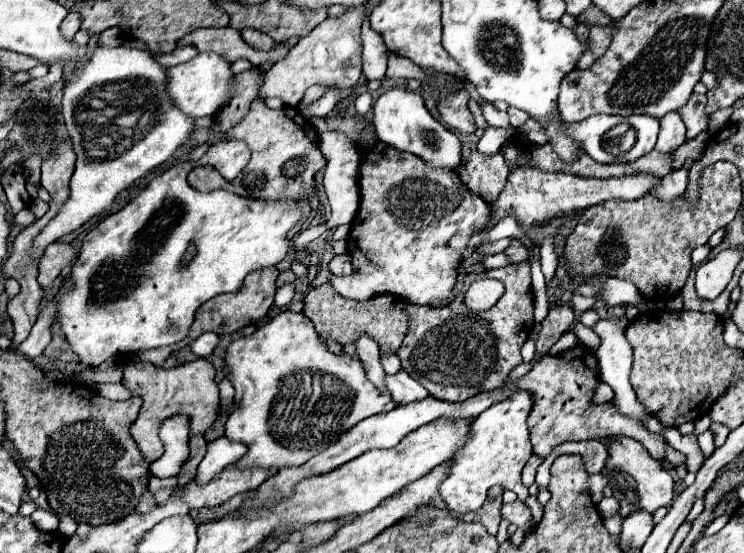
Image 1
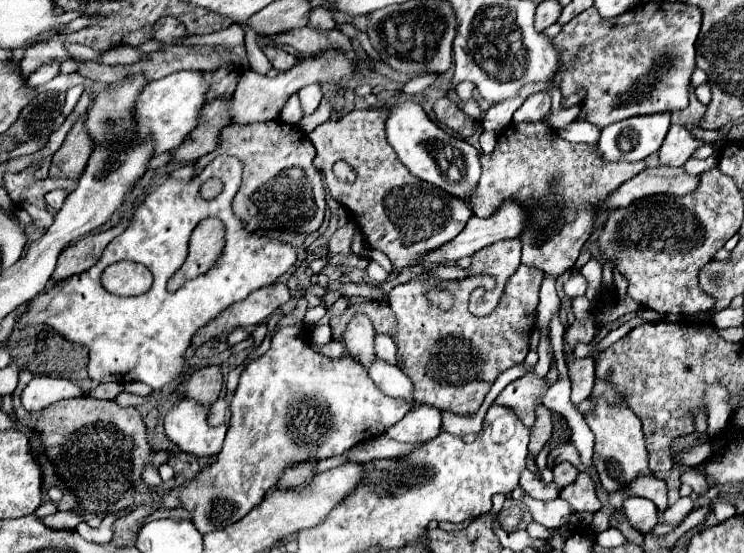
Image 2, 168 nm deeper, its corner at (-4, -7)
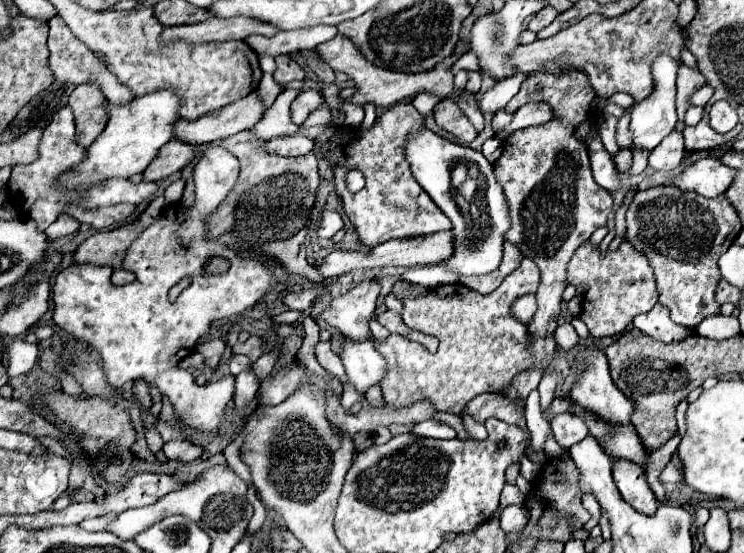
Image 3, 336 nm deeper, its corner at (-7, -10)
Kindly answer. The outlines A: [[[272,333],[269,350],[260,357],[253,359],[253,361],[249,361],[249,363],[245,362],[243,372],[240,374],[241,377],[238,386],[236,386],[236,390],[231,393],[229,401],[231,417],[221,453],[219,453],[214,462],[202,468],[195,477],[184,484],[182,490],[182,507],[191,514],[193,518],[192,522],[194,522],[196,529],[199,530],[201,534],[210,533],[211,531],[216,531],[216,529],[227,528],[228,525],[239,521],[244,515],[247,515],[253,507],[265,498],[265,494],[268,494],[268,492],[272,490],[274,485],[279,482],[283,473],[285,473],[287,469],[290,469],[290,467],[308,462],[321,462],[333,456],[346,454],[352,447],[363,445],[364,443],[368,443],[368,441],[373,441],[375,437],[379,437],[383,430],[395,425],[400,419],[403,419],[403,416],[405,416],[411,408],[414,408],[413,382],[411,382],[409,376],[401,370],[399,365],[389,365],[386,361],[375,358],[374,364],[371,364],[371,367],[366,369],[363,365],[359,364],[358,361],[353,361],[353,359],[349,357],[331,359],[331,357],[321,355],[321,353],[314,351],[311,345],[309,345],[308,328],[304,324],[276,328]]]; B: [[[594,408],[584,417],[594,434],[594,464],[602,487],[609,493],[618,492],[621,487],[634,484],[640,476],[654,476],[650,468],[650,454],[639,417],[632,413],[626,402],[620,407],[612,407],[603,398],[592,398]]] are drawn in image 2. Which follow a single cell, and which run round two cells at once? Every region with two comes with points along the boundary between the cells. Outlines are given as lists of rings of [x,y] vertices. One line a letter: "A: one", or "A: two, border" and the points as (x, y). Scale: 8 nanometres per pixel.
A: two, border (367, 369), (366, 373), (368, 376), (385, 394), (413, 404)
B: one

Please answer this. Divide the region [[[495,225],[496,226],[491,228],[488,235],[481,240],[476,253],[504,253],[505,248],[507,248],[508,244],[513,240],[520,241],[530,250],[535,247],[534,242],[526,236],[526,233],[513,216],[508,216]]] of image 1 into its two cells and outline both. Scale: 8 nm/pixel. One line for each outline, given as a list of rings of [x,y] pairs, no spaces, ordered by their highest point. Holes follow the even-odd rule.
[[[508,216],[503,220],[500,220],[495,224],[493,228],[489,231],[488,235],[481,240],[479,248],[484,246],[484,244],[497,242],[499,239],[511,238],[512,240],[520,241],[528,249],[533,249],[535,247],[534,242],[526,236],[526,233],[516,222],[513,216]]]
[[[504,238],[502,240],[498,240],[497,242],[493,243],[487,243],[484,244],[484,246],[481,246],[478,248],[476,253],[481,254],[498,254],[498,253],[504,253],[505,248],[507,248],[508,244],[512,242],[513,240],[511,238]]]

